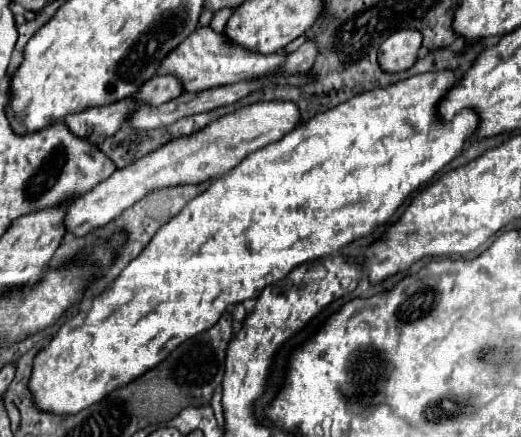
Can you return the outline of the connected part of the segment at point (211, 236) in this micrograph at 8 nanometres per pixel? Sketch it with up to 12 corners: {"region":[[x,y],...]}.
{"region":[[461,70],[211,182],[35,356],[81,412],[369,236],[463,152]]}

